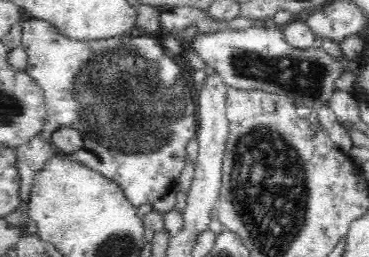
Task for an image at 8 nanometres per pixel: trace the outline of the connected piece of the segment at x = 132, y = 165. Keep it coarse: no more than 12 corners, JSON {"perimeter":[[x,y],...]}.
{"perimeter":[[24,18],[41,136],[136,209],[178,182],[194,90],[156,38]]}

